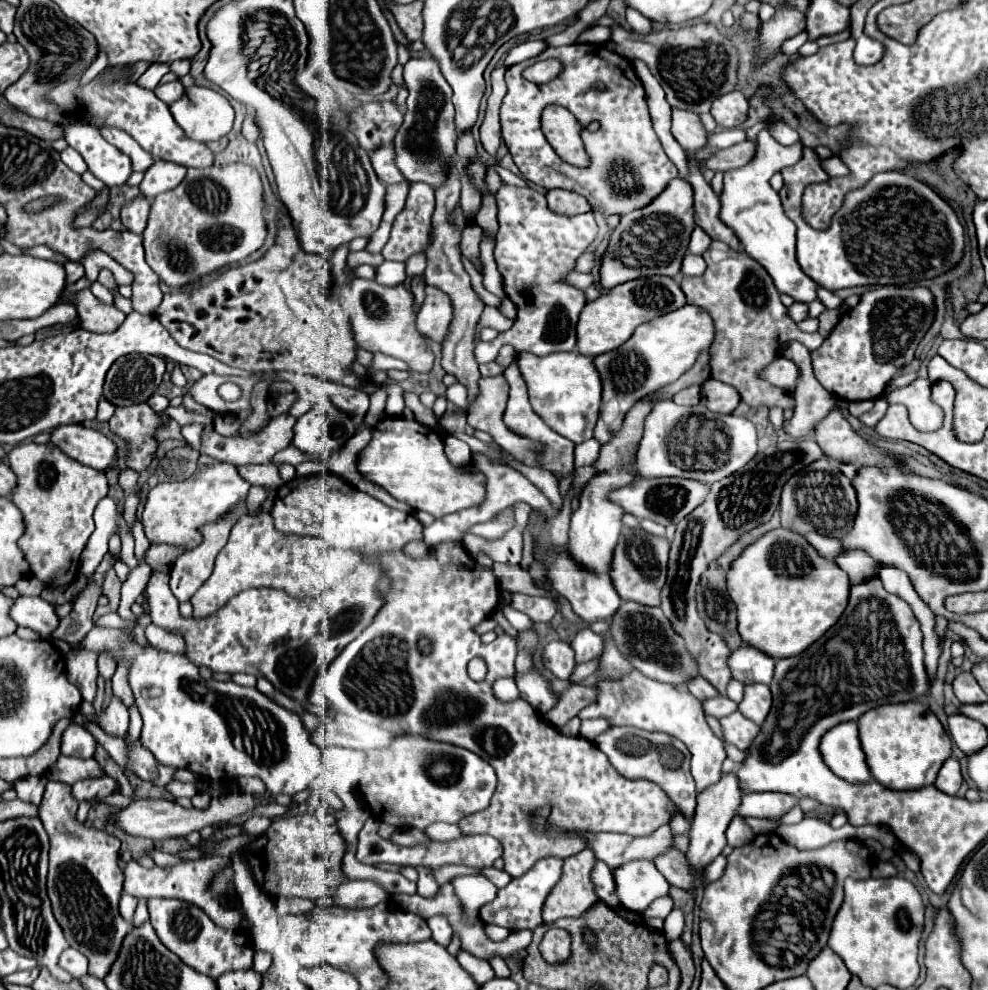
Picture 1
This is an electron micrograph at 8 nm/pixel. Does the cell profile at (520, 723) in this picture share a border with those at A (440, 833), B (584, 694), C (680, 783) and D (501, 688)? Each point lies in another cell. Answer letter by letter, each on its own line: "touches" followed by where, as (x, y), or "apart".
A: touches (460, 829)
B: touches (549, 723)
C: touches (616, 768)
D: touches (494, 692)

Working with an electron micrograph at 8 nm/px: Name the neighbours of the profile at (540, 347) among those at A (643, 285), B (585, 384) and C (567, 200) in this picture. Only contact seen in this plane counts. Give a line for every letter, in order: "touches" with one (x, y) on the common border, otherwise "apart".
A: touches (577, 323)
B: touches (547, 353)
C: touches (562, 213)

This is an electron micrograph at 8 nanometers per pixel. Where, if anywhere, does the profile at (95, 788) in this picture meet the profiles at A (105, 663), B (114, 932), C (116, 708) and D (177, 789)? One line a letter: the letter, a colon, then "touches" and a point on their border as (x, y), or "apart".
A: apart
B: touches (74, 795)
C: apart
D: apart

